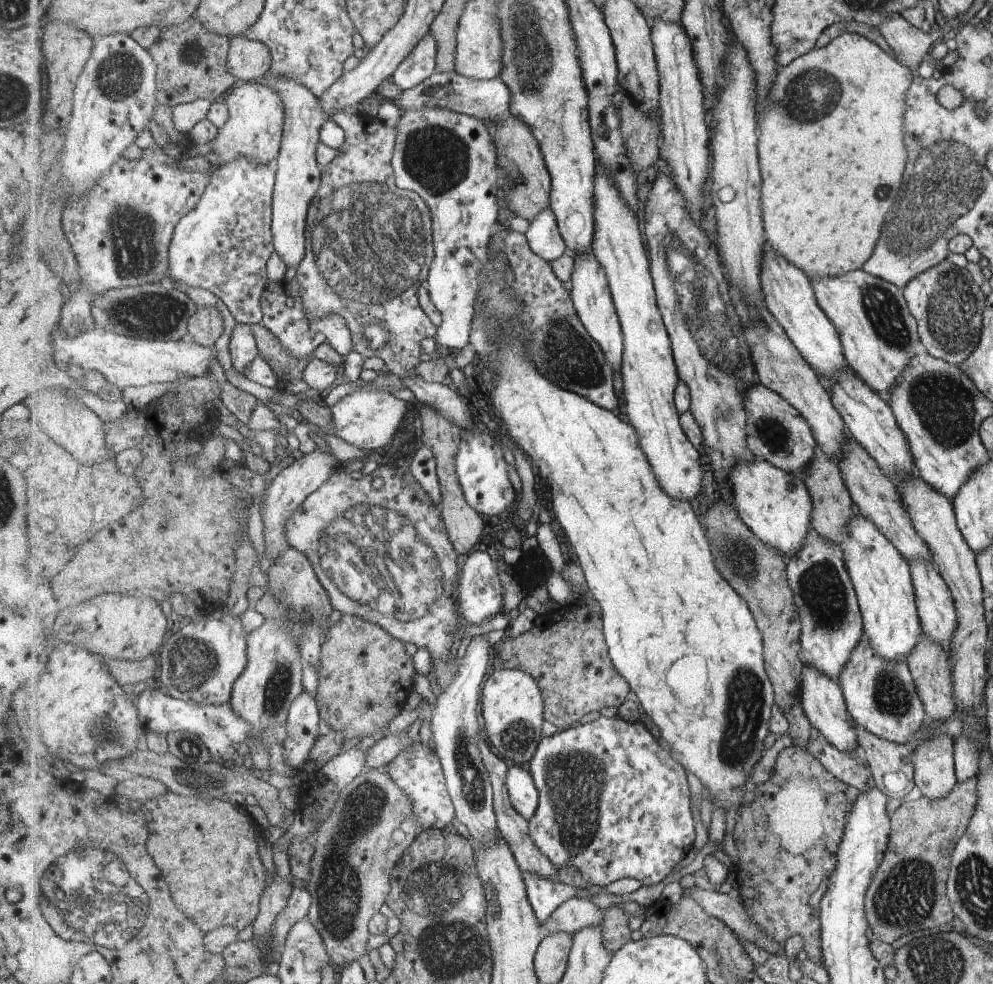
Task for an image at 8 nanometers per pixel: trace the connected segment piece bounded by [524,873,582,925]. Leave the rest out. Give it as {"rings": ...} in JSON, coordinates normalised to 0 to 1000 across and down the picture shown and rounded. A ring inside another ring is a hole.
{"rings":[[[528,887],[530,905],[545,940],[569,917],[586,903],[573,900],[543,887]]]}

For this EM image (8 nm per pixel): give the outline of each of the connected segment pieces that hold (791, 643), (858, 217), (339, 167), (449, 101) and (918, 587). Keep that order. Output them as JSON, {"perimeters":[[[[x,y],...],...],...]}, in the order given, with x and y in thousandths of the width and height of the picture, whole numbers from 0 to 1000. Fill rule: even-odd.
{"perimeters":[[[[732,507],[722,510],[714,520],[709,523],[709,535],[713,545],[722,577],[734,590],[734,593],[753,612],[757,623],[763,631],[763,637],[769,647],[769,668],[771,680],[782,703],[782,715],[791,721],[802,716],[806,709],[806,697],[810,670],[808,664],[808,632],[805,617],[802,615],[801,603],[794,588],[794,569],[787,560],[768,553],[767,549],[754,537],[754,534],[745,525],[740,512]]],[[[851,34],[847,37],[844,37],[838,44],[835,44],[833,48],[825,49],[821,47],[819,51],[807,56],[805,59],[802,59],[794,68],[791,68],[784,72],[784,76],[781,77],[780,85],[776,89],[774,96],[772,97],[772,102],[769,105],[765,106],[764,109],[764,137],[765,144],[763,146],[763,152],[765,157],[765,168],[767,173],[767,179],[769,181],[769,193],[767,194],[767,208],[769,209],[769,231],[771,236],[772,246],[776,250],[781,252],[781,255],[784,255],[788,259],[792,260],[792,263],[795,263],[798,267],[801,267],[805,272],[808,272],[815,280],[819,282],[828,282],[828,280],[845,280],[853,278],[857,275],[862,275],[868,273],[871,270],[871,267],[879,260],[880,252],[886,242],[887,228],[889,228],[889,222],[893,222],[891,217],[895,215],[895,211],[898,211],[899,205],[895,205],[903,193],[903,189],[907,187],[907,177],[909,177],[909,169],[911,169],[911,163],[915,162],[914,152],[910,146],[910,114],[911,114],[911,102],[912,93],[918,85],[919,71],[914,70],[911,66],[908,66],[902,60],[894,57],[887,49],[883,48],[878,41],[875,41],[872,37],[863,34]]],[[[365,113],[359,117],[345,116],[343,118],[337,118],[335,122],[339,123],[339,126],[347,132],[348,143],[347,146],[341,150],[342,152],[339,161],[330,169],[330,171],[327,172],[322,194],[314,205],[309,228],[309,255],[307,262],[302,266],[301,270],[299,270],[300,277],[298,278],[297,289],[300,291],[302,299],[306,305],[306,310],[308,311],[308,322],[313,327],[319,327],[321,324],[330,322],[337,318],[346,321],[347,325],[350,325],[355,341],[358,341],[358,356],[365,359],[368,364],[375,362],[384,364],[391,372],[392,378],[398,379],[410,386],[411,393],[416,395],[419,404],[426,411],[426,413],[432,414],[436,418],[441,419],[447,426],[459,431],[462,435],[465,435],[466,438],[487,436],[482,428],[480,430],[478,429],[478,423],[476,423],[476,419],[474,419],[474,415],[472,415],[470,403],[460,400],[456,391],[452,388],[429,389],[419,380],[419,372],[424,368],[424,358],[426,358],[424,352],[426,352],[426,346],[428,346],[428,343],[438,343],[442,335],[442,331],[440,331],[432,321],[428,319],[427,313],[424,313],[424,308],[421,302],[423,291],[431,285],[433,270],[438,262],[439,253],[437,252],[437,240],[435,235],[435,213],[432,211],[432,208],[428,208],[425,199],[421,195],[418,195],[416,192],[404,191],[404,188],[400,187],[400,176],[397,174],[395,163],[400,154],[401,132],[398,129],[393,129],[391,126],[388,126],[382,119],[374,119],[372,116]],[[373,329],[385,329],[391,331],[393,345],[391,346],[391,352],[386,354],[386,356],[374,356],[372,348],[368,346],[368,335],[370,335],[370,331]]],[[[459,71],[438,73],[418,89],[403,93],[400,107],[406,115],[432,111],[452,111],[481,121],[503,121],[512,117],[516,93],[503,77],[498,80],[476,80]]],[[[917,568],[914,570],[914,573],[917,578],[922,623],[925,627],[927,643],[946,653],[948,659],[954,662],[959,650],[959,644],[963,640],[962,615],[959,613],[955,595],[952,593],[951,586],[947,584],[947,580],[939,570],[934,568]]]]}

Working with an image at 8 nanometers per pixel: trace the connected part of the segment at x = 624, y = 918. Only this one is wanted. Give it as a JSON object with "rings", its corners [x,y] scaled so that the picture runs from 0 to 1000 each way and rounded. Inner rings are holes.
{"rings":[[[615,920],[609,925],[606,940],[608,958],[617,967],[625,965],[632,957],[635,957],[635,943],[633,933],[636,933],[625,921]]]}

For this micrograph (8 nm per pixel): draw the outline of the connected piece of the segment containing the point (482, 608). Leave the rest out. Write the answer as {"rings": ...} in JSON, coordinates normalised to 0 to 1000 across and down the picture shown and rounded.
{"rings":[[[482,557],[465,568],[462,591],[460,612],[467,630],[483,635],[488,629],[501,629],[506,626],[507,596],[503,592],[503,577],[489,560]]]}

